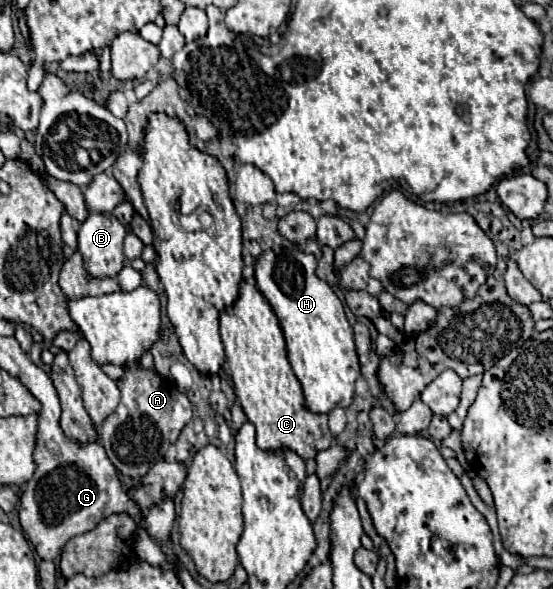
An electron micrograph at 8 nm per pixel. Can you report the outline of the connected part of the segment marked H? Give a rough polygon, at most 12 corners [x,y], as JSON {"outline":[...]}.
{"outline":[[298,248],[258,258],[310,412],[360,376],[344,306]]}

